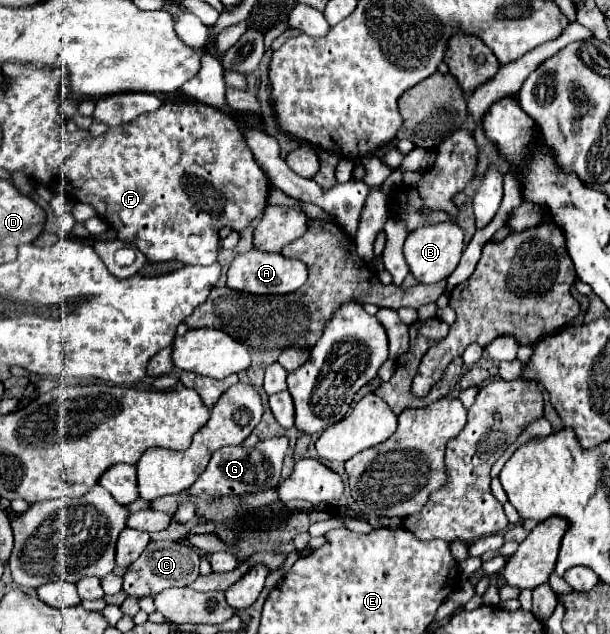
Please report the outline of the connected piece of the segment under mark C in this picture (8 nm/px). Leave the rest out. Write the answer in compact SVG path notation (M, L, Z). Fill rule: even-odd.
M151 541L145 553L127 569L123 577L123 591L133 597L153 597L169 587L187 587L199 577L199 555L189 543L177 541Z

